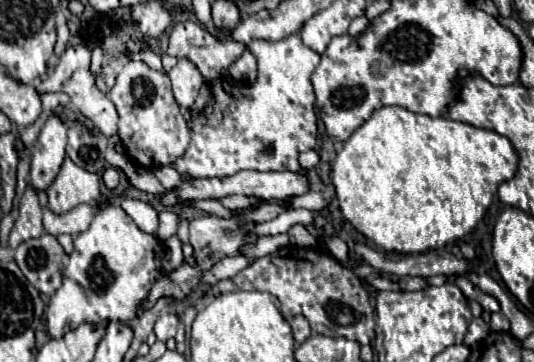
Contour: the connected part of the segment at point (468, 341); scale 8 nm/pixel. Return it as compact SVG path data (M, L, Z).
M473 318L471 326L469 326L469 332L465 336L465 346L475 346L487 334L489 334L489 326L483 322L483 318Z

